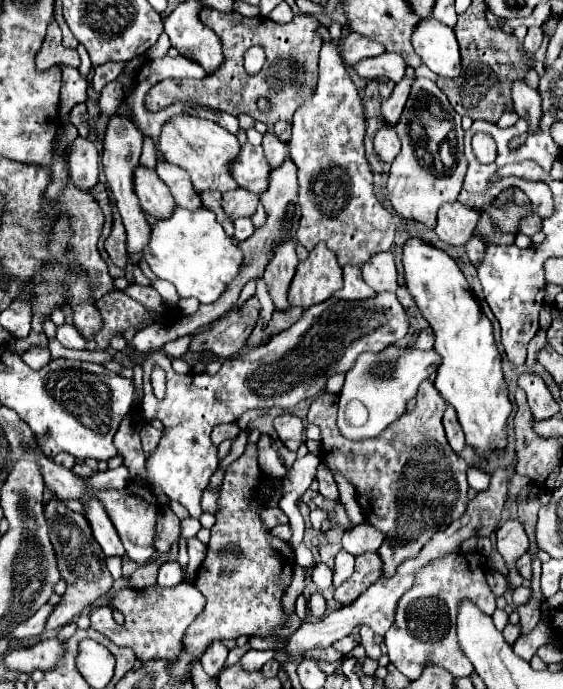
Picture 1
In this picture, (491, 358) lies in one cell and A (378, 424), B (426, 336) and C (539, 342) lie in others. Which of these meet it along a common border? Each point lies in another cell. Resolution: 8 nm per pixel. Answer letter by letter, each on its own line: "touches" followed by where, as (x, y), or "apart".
A: touches (440, 358)
B: touches (433, 336)
C: apart

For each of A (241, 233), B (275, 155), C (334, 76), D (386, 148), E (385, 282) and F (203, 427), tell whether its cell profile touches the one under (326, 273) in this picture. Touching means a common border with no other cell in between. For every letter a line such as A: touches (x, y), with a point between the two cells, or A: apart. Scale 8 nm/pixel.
A: apart
B: apart
C: touches (330, 250)
D: apart
E: apart
F: touches (319, 302)

